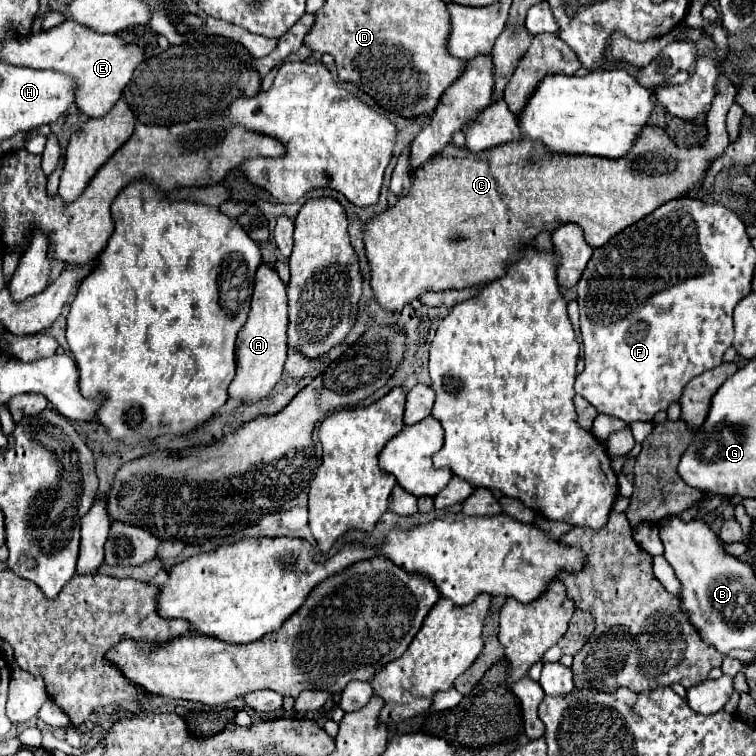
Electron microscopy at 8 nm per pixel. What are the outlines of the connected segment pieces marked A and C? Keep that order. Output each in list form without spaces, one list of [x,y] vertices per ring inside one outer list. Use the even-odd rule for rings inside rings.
[[[262,264],[256,272],[254,296],[248,320],[238,334],[238,350],[236,350],[236,378],[228,386],[228,396],[240,402],[258,402],[268,398],[272,388],[282,376],[282,368],[286,362],[286,330],[288,330],[288,298],[286,286],[278,278],[274,268]]]
[[[724,72],[720,74],[718,78],[718,96],[714,98],[714,104],[710,108],[710,130],[704,138],[702,144],[696,144],[692,148],[684,148],[684,146],[676,146],[670,136],[662,130],[662,128],[656,128],[656,126],[646,126],[640,134],[640,138],[636,140],[636,146],[632,146],[630,154],[620,158],[620,160],[610,160],[610,158],[596,158],[596,156],[584,156],[584,154],[556,154],[556,152],[548,152],[544,150],[544,146],[540,146],[540,142],[532,142],[532,140],[516,140],[516,142],[510,142],[510,144],[502,144],[498,148],[490,148],[490,150],[484,150],[484,152],[478,152],[472,154],[470,150],[464,150],[464,148],[448,148],[444,154],[438,154],[438,156],[432,156],[428,162],[424,162],[416,174],[414,174],[414,182],[412,182],[412,188],[408,192],[408,196],[400,198],[396,202],[396,206],[390,206],[386,212],[374,216],[366,228],[364,228],[364,246],[366,246],[366,256],[368,256],[368,262],[370,262],[370,270],[372,270],[372,288],[374,288],[374,294],[376,294],[376,300],[382,308],[388,308],[388,310],[402,310],[406,304],[410,304],[412,300],[416,300],[420,294],[428,292],[428,290],[436,290],[436,292],[442,292],[442,290],[448,290],[448,288],[466,288],[466,286],[478,286],[478,284],[488,284],[496,278],[502,278],[506,274],[506,270],[520,260],[522,256],[522,248],[532,244],[532,240],[536,238],[536,234],[548,230],[548,232],[554,232],[558,226],[562,224],[578,224],[582,230],[584,230],[584,240],[588,246],[592,248],[600,248],[604,246],[612,236],[616,236],[618,232],[622,232],[624,228],[632,226],[634,222],[642,220],[644,216],[648,216],[650,212],[654,212],[656,208],[660,208],[662,204],[674,200],[674,198],[682,198],[686,196],[704,176],[704,172],[708,170],[708,166],[720,158],[726,150],[726,114],[728,114],[728,108],[734,104],[734,96],[736,96],[736,88],[728,82],[728,78],[724,76]]]

